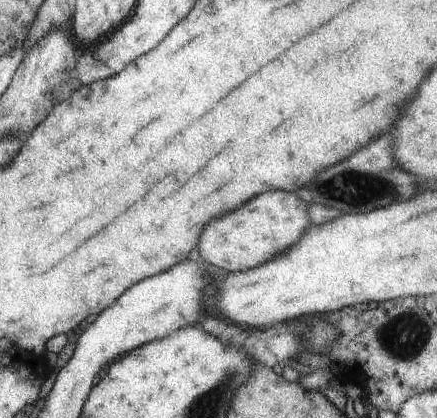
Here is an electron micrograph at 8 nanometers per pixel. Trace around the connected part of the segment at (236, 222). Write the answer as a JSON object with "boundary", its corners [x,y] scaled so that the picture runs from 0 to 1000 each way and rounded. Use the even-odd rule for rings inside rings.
{"boundary":[[[595,462],[595,471],[577,471],[577,481],[563,481],[549,500],[476,529],[467,557],[458,557],[458,586],[449,586],[442,612],[513,648],[551,651],[654,600],[686,572],[709,536],[696,481],[673,462]]]}

